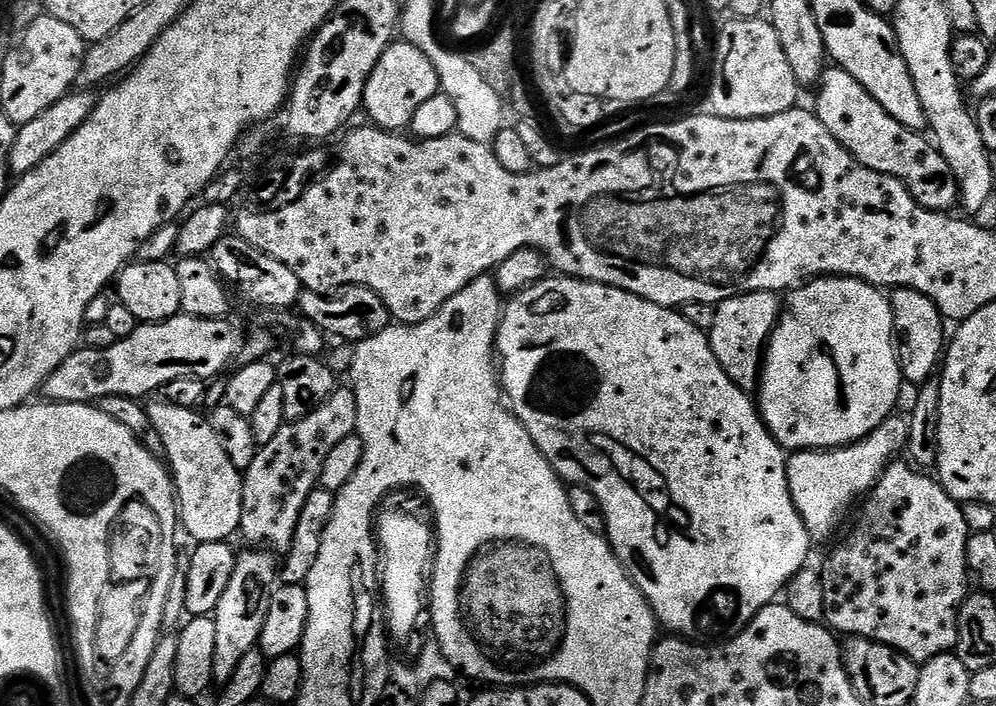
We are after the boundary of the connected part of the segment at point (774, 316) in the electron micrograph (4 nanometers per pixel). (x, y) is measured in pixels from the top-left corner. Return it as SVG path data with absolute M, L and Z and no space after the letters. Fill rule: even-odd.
M747 292L734 298L726 298L716 305L714 326L706 333L708 345L718 358L718 366L726 370L730 382L734 382L749 394L757 391L760 383L760 370L768 340L780 320L782 300L775 292Z

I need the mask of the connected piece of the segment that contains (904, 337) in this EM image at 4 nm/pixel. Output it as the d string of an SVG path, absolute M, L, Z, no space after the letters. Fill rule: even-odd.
M893 288L890 292L892 301L892 317L896 327L896 357L900 363L900 374L913 386L925 384L933 379L941 367L946 355L946 336L944 340L944 315L938 306L926 294L918 294L918 290L909 288Z

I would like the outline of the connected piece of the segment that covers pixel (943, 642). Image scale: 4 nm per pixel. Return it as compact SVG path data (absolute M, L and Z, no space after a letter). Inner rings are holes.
M893 462L888 469L880 476L878 483L873 486L863 501L864 509L860 512L860 517L856 520L856 525L852 528L852 533L833 550L825 562L824 568L819 569L822 578L822 590L826 593L826 610L824 611L823 623L827 625L833 633L839 634L844 638L866 638L879 644L890 646L902 654L906 654L911 660L923 662L934 658L943 652L951 652L955 649L956 639L958 638L958 618L960 608L969 595L970 573L966 562L966 542L969 538L969 530L966 526L964 509L951 494L940 484L939 479L932 480L927 471L921 470L911 463Z

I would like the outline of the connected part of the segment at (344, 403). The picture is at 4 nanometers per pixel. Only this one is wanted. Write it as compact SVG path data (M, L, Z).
M338 386L318 406L318 410L310 410L306 418L285 422L282 430L274 434L274 439L265 444L259 445L256 450L254 462L242 475L244 478L244 489L242 490L242 522L240 523L239 539L244 539L246 543L253 544L256 548L265 548L268 552L283 554L290 550L290 542L294 542L294 526L298 526L298 518L302 514L302 506L306 506L306 498L320 483L322 466L326 463L326 457L330 455L330 450L342 442L342 438L353 435L358 422L358 398L351 387Z

